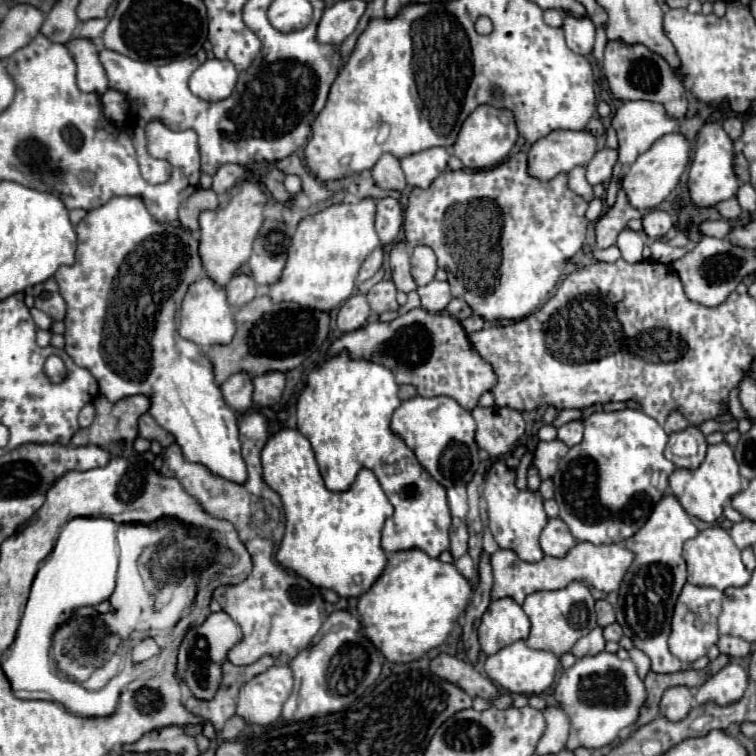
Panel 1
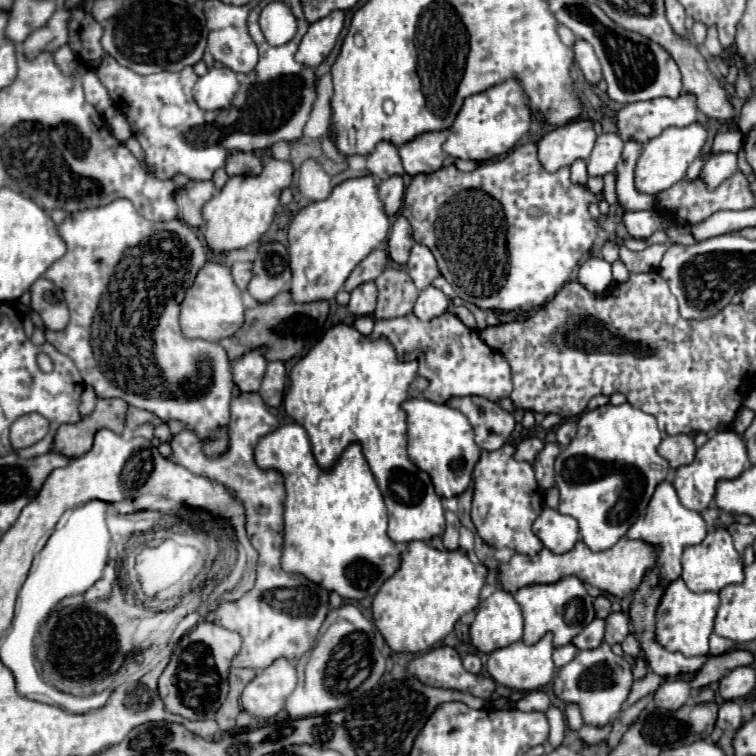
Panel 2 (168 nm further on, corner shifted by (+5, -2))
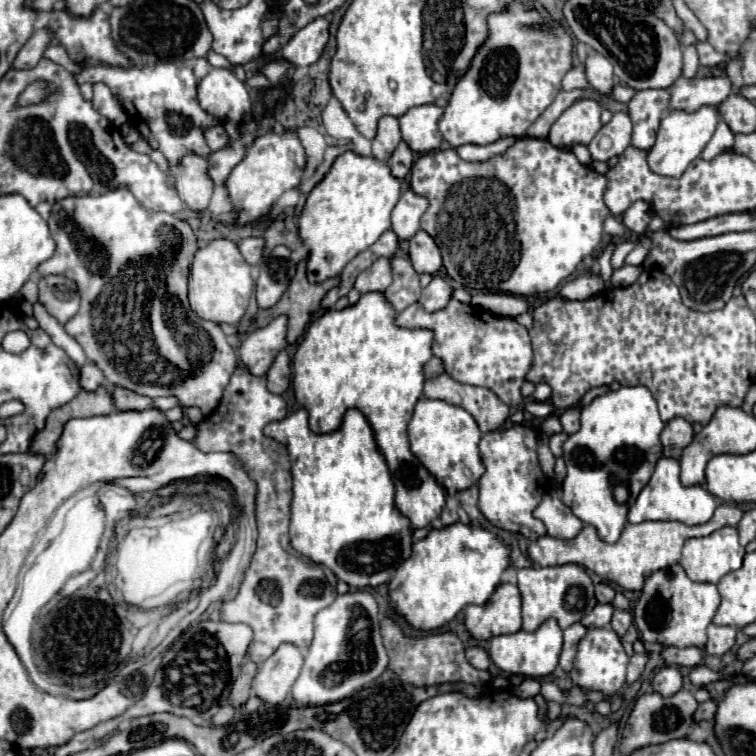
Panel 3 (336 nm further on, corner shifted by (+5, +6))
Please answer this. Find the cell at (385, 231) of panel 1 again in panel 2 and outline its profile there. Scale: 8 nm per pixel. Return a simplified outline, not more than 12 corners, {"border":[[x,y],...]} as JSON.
{"border":[[390,176],[380,182],[380,200],[388,216],[402,208],[404,178]]}

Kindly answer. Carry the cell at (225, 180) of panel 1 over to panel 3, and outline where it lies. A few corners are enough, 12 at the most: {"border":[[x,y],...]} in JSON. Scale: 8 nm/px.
{"border":[[226,68],[198,82],[198,102],[224,116],[230,144],[208,158],[222,186],[256,132],[252,98]]}

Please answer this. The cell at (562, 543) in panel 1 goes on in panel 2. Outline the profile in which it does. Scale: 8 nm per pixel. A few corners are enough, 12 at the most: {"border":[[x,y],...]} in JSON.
{"border":[[544,508],[532,530],[556,554],[580,540],[578,522]]}

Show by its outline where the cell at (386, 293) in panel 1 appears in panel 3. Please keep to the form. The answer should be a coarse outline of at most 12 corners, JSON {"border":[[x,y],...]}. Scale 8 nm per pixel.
{"border":[[390,258],[384,296],[396,312],[420,300],[420,276],[408,258]]}

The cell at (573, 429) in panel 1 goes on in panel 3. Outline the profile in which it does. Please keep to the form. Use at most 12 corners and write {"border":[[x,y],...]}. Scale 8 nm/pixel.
{"border":[[568,408],[560,414],[560,424],[566,434],[580,428],[580,408]]}

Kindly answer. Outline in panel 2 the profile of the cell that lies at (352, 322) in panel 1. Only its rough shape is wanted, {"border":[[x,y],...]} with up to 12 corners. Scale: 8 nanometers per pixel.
{"border":[[376,282],[354,288],[352,316],[370,316],[376,308]]}

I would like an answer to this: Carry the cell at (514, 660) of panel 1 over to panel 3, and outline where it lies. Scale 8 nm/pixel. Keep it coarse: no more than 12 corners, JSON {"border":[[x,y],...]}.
{"border":[[546,620],[536,632],[490,640],[492,662],[542,678],[554,672],[562,630]]}

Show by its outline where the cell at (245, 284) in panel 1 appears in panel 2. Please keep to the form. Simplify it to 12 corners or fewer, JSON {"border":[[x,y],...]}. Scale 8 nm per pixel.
{"border":[[236,262],[232,276],[240,290],[252,278],[252,262]]}

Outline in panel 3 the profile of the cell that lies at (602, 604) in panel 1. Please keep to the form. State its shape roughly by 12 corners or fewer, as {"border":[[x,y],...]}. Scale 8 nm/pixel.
{"border":[[602,582],[596,586],[596,600],[600,604],[612,604],[616,590]]}

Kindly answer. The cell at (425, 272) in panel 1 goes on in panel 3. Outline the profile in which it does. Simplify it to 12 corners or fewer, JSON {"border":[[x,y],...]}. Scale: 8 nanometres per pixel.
{"border":[[424,230],[410,238],[408,256],[418,274],[442,268],[440,250]]}

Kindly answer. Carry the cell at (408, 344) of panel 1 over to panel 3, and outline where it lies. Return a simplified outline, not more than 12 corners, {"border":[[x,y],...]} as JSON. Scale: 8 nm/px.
{"border":[[454,298],[394,320],[432,330],[456,382],[512,408],[532,364],[528,330]]}

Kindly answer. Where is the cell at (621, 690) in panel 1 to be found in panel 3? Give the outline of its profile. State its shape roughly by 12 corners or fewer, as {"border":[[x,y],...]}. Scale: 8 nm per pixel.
{"border":[[590,628],[570,678],[582,690],[620,694],[628,656],[612,628]]}

